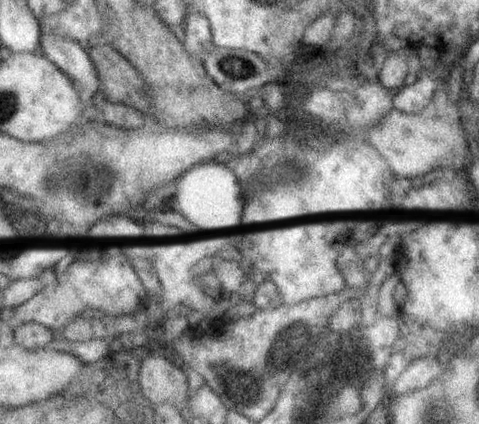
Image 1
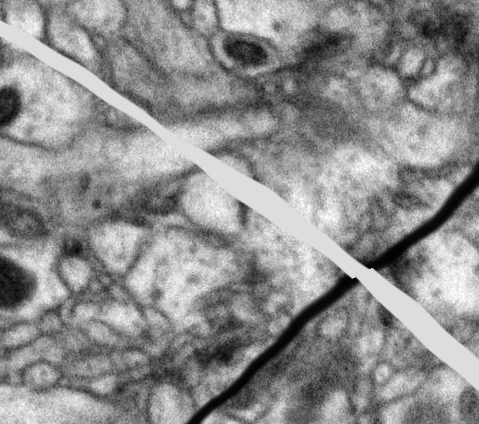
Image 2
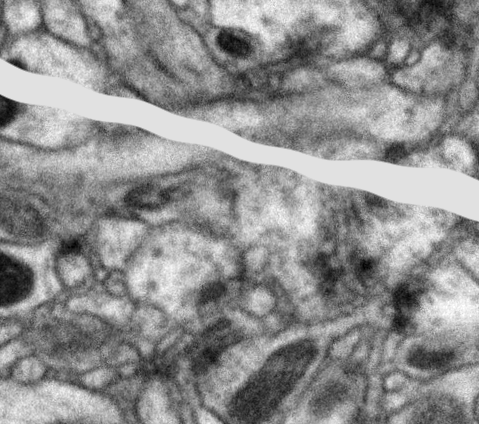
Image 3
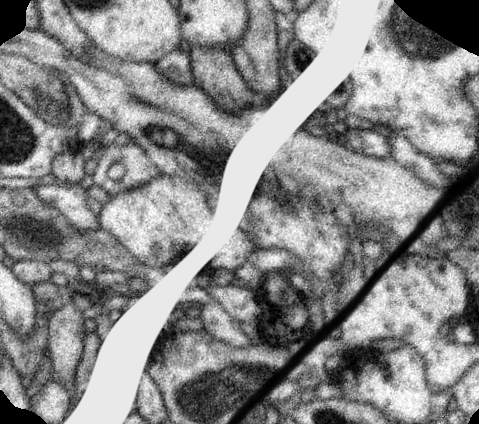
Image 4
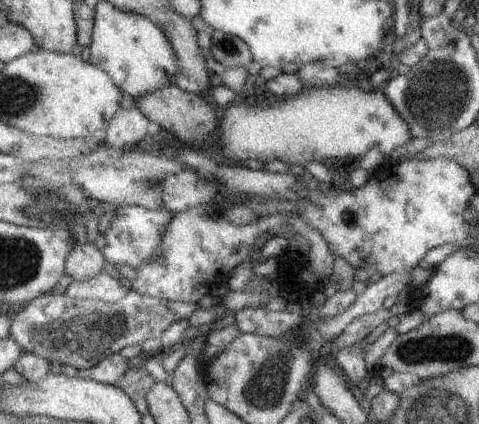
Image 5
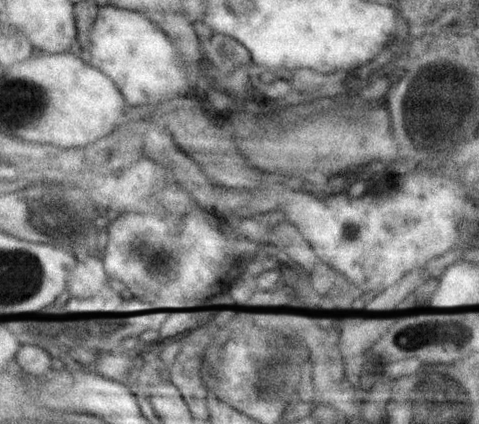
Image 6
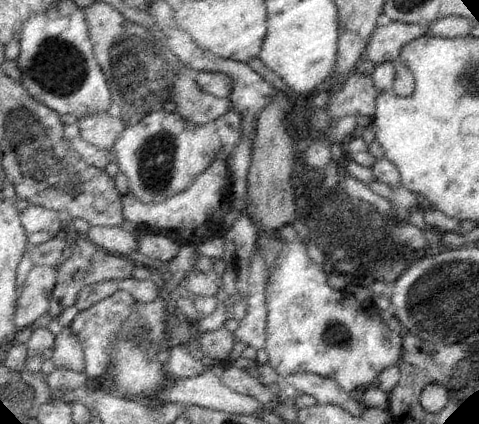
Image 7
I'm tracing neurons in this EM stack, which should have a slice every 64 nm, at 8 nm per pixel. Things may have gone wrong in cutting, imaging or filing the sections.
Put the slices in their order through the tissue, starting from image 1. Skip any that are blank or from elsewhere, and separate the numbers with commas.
1, 2, 3, 4, 5, 6, 7

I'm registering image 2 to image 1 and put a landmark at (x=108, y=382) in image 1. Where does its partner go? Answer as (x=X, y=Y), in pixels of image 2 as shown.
(x=118, y=413)

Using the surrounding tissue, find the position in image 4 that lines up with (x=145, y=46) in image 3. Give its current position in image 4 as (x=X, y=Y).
(x=222, y=23)

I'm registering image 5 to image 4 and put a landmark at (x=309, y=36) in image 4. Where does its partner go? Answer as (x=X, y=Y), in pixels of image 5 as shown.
(x=221, y=23)

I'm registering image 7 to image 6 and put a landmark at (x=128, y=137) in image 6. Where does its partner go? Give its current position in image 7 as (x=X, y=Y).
(x=233, y=73)

